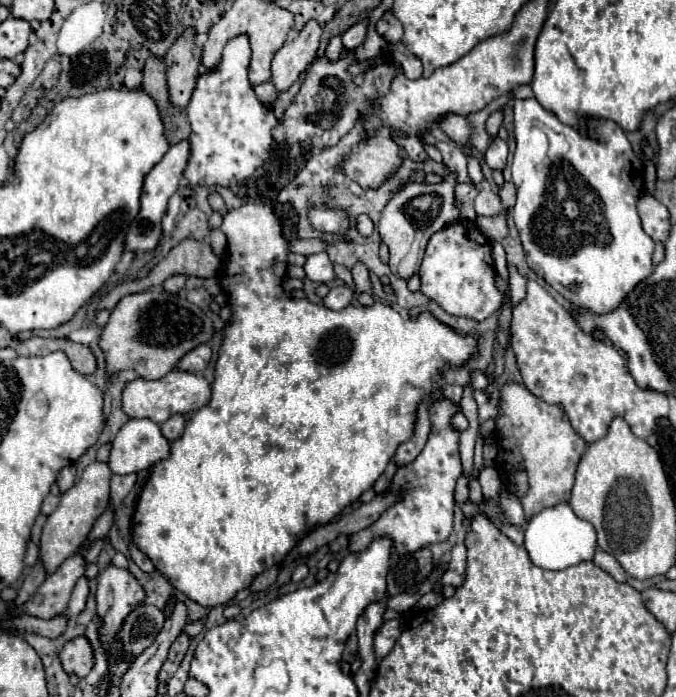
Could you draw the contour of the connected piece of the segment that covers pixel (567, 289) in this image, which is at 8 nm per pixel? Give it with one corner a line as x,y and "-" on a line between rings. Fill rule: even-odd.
536,98
514,102
514,138
516,150
512,158
512,182
516,184
516,204
512,208
512,218
518,228
528,266
572,304
594,314
606,314
614,310
626,298
626,294
654,270
654,240
642,230
636,210
636,202
644,194
642,160
632,150
624,130
612,120
590,120
588,138
584,138
574,128
562,124
552,112
542,110
-
542,124
564,132
566,142
570,144
570,152
566,154
564,164
550,162
534,146
534,126

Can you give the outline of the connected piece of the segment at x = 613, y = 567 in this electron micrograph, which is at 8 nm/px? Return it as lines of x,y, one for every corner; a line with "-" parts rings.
596,550
594,562
596,562
596,566
600,566
608,574
612,574
612,578
616,578
616,582
624,582
626,580
626,572
622,570
622,566
610,554
606,554
602,550

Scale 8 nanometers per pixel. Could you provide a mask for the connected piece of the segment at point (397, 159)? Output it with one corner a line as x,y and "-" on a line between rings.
380,132
350,152
342,164
346,176
362,188
380,188
402,164
402,148
388,132

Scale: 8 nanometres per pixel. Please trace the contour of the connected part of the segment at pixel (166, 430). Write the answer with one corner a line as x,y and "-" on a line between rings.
180,414
168,418
166,422
160,424
160,430
162,434
168,438
168,440
176,440
182,436
182,430
184,430
184,418

